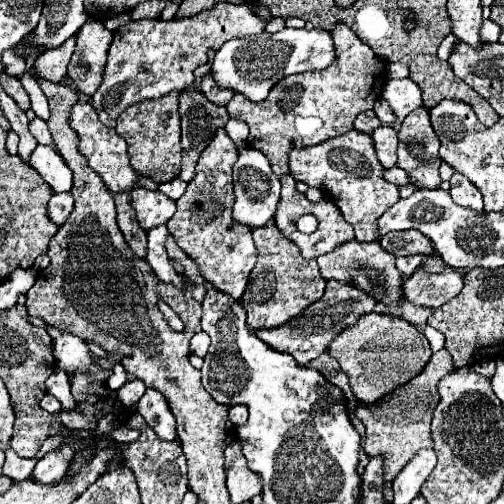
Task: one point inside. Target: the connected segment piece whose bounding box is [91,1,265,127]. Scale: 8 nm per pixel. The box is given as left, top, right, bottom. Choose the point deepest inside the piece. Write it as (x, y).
(148, 58)

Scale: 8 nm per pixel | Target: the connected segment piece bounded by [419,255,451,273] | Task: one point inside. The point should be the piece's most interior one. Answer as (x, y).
(432, 263)

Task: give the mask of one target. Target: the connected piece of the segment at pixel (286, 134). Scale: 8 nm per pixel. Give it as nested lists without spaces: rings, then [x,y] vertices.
[[[337,23],[331,37],[337,47],[337,61],[329,69],[281,79],[263,103],[249,103],[243,95],[235,95],[227,105],[231,117],[243,119],[249,125],[249,145],[269,159],[277,177],[289,173],[289,153],[293,149],[317,145],[351,131],[355,117],[361,111],[373,109],[375,99],[379,99],[377,79],[385,75],[387,63],[343,23]]]

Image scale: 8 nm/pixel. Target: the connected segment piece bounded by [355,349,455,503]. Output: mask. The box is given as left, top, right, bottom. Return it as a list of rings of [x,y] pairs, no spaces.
[[[441,349],[431,355],[429,363],[421,371],[421,375],[413,377],[407,385],[395,389],[393,393],[385,395],[381,401],[375,405],[359,405],[355,415],[363,421],[367,427],[367,439],[365,439],[365,453],[369,457],[373,455],[383,455],[385,457],[385,499],[391,503],[393,491],[391,491],[391,481],[397,477],[397,473],[407,465],[407,461],[413,459],[413,455],[421,449],[431,449],[433,439],[431,439],[431,419],[433,411],[439,403],[439,391],[437,383],[441,377],[447,373],[453,373],[455,365],[451,359],[451,353],[447,349]]]

